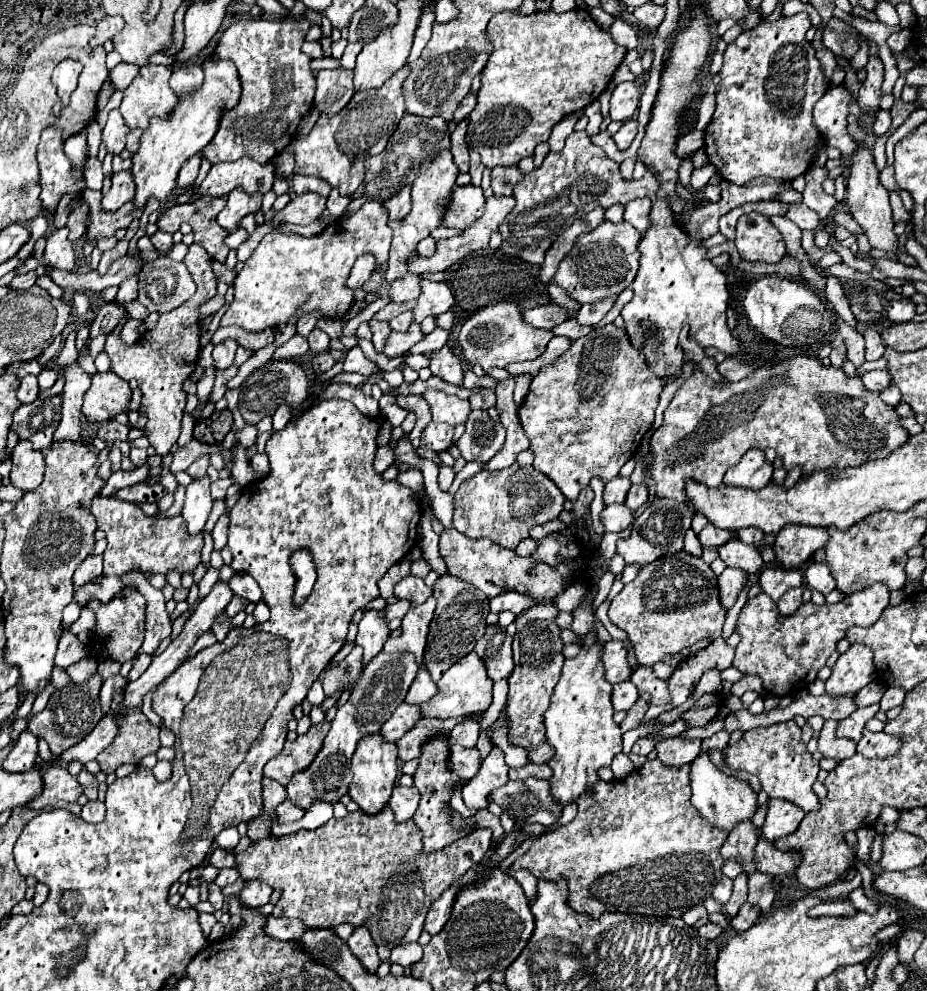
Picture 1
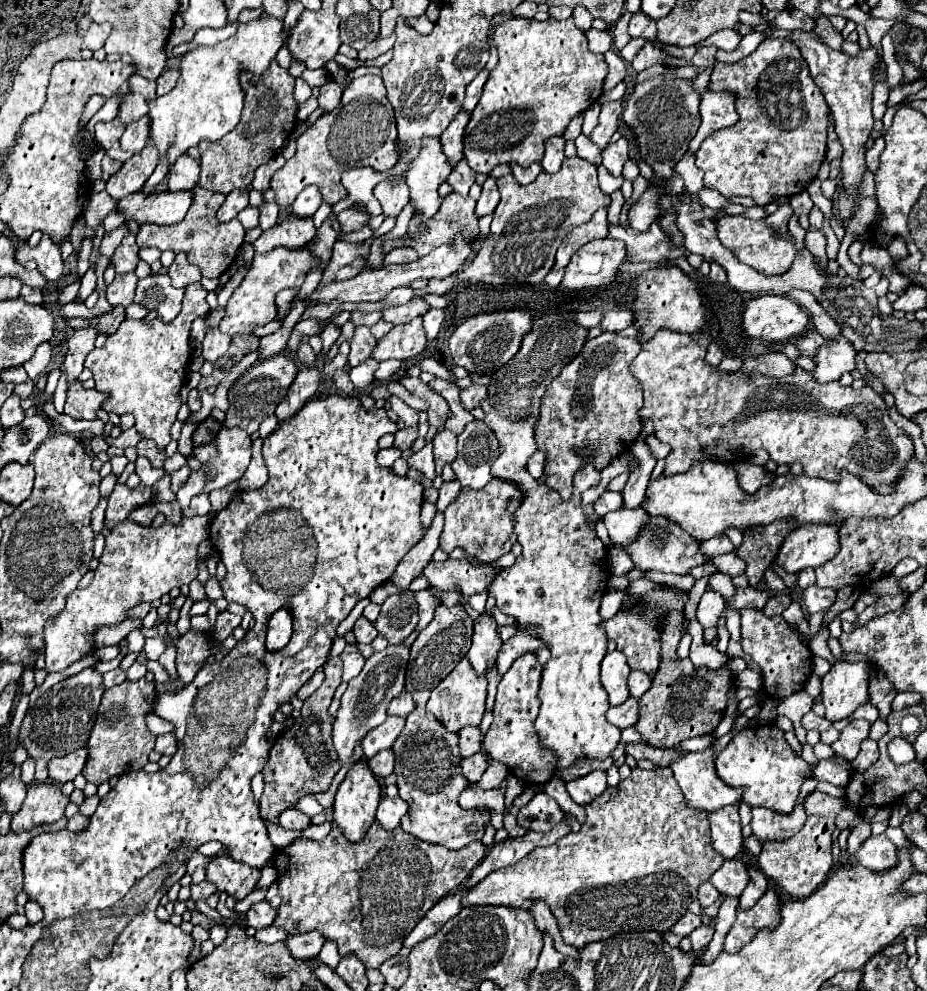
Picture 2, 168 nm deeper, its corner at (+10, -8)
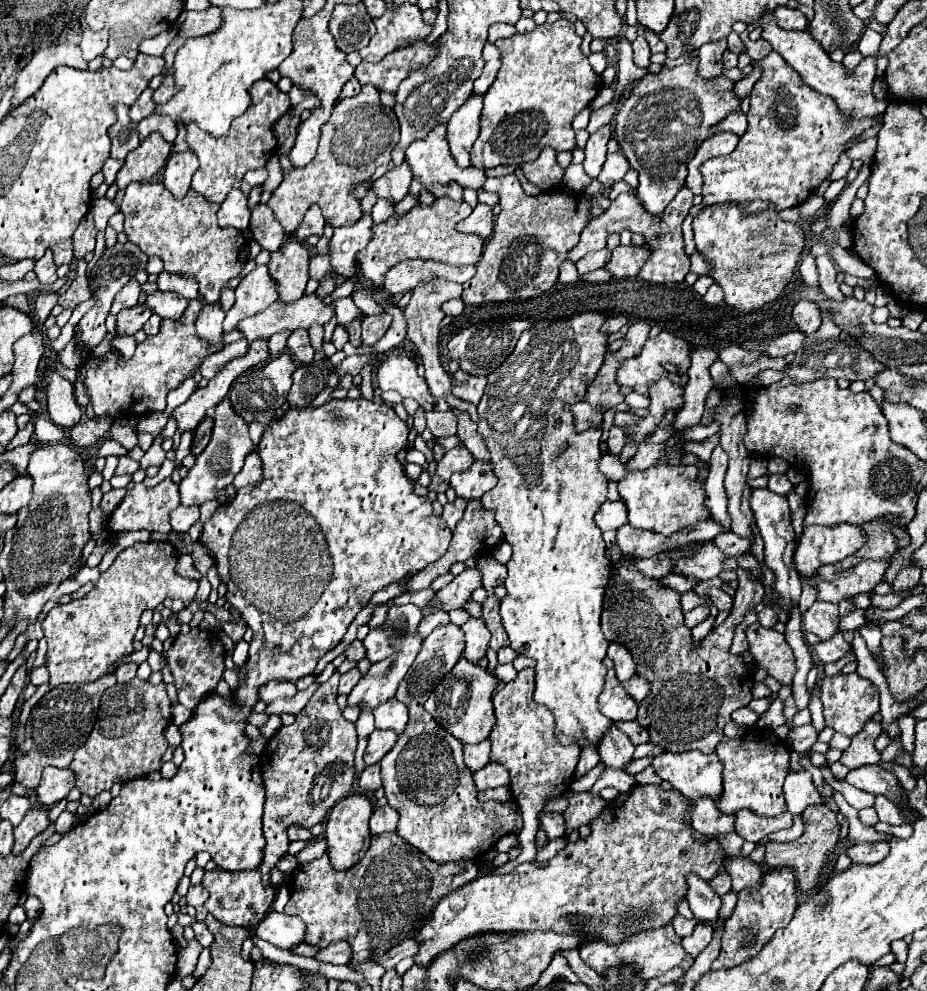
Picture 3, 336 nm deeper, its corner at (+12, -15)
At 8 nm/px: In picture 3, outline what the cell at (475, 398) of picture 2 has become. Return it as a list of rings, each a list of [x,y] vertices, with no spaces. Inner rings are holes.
[[[469,376],[467,382],[455,384],[453,392],[455,392],[455,396],[459,396],[459,398],[463,398],[463,400],[467,400],[467,402],[477,406],[481,396],[483,396],[485,386],[487,386],[487,378],[485,376]]]

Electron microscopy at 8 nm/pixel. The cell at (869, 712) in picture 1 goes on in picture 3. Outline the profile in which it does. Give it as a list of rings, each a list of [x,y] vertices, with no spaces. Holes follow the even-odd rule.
[[[873,720],[867,722],[863,732],[853,736],[851,746],[841,756],[841,762],[851,770],[865,764],[877,764],[881,760],[881,752],[875,748],[875,740],[879,738],[881,732],[883,728],[879,722],[873,722]]]

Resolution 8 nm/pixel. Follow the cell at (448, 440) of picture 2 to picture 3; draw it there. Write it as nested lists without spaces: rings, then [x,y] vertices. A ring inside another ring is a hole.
[[[453,448],[437,464],[437,474],[443,480],[449,480],[453,472],[465,472],[471,468],[471,464],[473,464],[473,456],[471,452],[467,452],[467,448]]]

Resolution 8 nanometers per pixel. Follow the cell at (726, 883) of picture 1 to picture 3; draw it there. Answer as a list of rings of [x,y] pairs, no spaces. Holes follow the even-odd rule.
[[[687,874],[687,902],[699,922],[715,924],[719,920],[721,898],[697,874]]]

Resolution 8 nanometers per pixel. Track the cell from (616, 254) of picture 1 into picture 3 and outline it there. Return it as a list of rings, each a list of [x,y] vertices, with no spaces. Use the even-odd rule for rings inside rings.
[[[603,248],[599,252],[591,252],[591,254],[587,254],[585,258],[581,258],[577,262],[577,270],[579,270],[579,274],[587,274],[587,272],[593,272],[593,270],[599,270],[599,268],[603,268],[607,264],[609,258],[611,258],[611,252],[607,248]]]

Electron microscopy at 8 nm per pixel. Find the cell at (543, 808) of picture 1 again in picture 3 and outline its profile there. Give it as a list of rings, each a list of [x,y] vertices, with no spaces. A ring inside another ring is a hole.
[[[557,812],[551,814],[543,814],[541,818],[541,826],[545,828],[549,838],[563,838],[565,836],[565,818]]]

